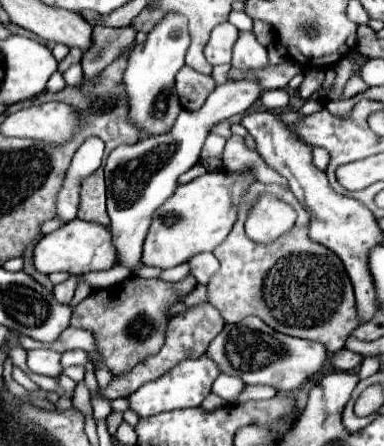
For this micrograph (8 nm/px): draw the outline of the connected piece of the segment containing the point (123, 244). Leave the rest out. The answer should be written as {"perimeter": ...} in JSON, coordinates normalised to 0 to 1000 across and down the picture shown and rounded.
{"perimeter":[[[669,177],[586,182],[539,217],[518,249],[471,249],[440,298],[367,312],[346,325],[310,325],[284,343],[273,365],[279,478],[289,487],[284,513],[305,563],[305,594],[346,603],[367,585],[367,554],[393,500],[393,478],[445,442],[461,419],[461,397],[518,365],[518,343],[544,289],[581,267],[648,249],[680,209],[685,195]]]}

